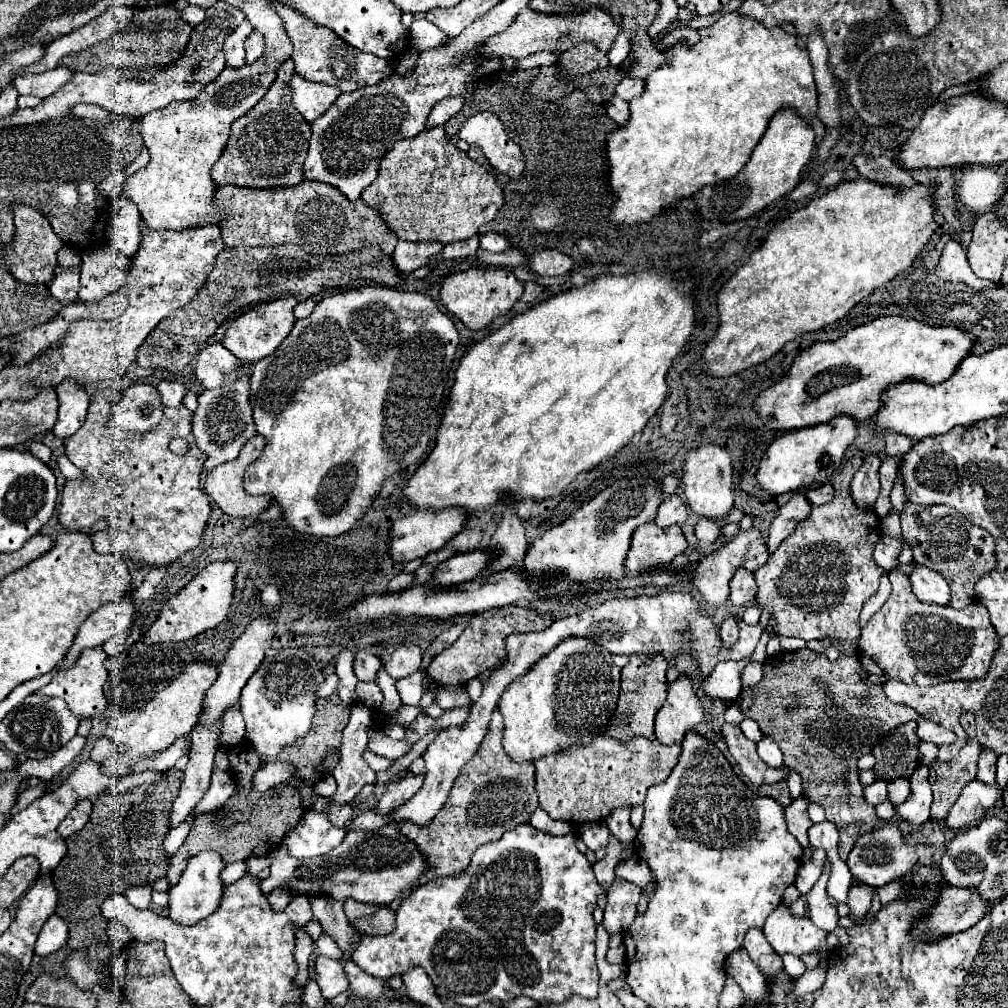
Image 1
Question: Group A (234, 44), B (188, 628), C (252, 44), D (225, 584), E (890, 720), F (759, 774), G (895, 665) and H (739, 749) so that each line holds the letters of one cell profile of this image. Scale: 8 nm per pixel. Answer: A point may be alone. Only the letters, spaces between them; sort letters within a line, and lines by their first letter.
A
B D
C
E
F H
G

